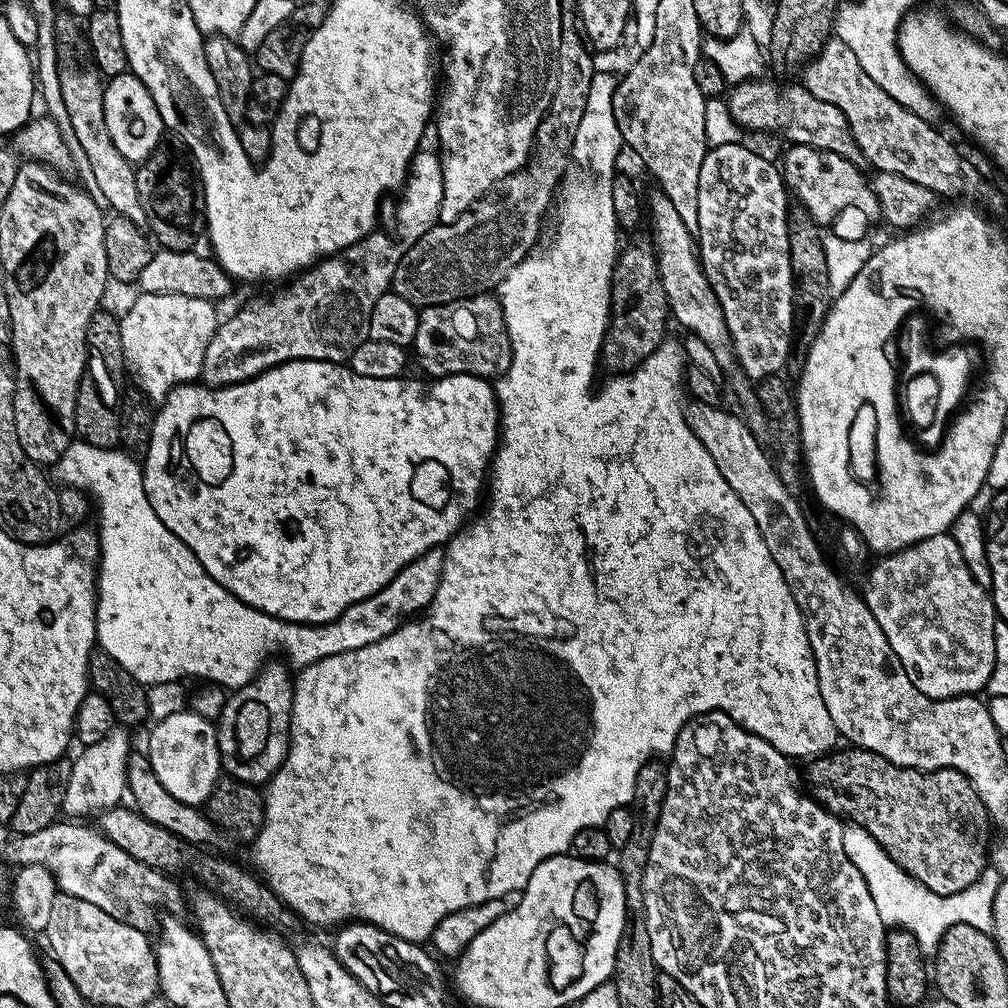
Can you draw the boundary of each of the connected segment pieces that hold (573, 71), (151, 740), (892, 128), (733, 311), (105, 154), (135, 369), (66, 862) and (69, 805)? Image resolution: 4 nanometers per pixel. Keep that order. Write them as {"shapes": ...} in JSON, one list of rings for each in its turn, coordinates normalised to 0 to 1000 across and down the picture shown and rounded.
{"shapes":[[[[561,15],[558,24],[559,27],[556,29],[556,47],[552,49],[552,87],[548,91],[548,100],[544,106],[544,111],[538,117],[538,121],[532,130],[530,150],[528,154],[524,156],[524,162],[510,173],[506,173],[502,177],[495,179],[478,197],[472,199],[468,205],[461,208],[450,220],[441,223],[434,220],[428,228],[423,232],[419,232],[419,236],[415,236],[415,240],[411,240],[411,244],[407,244],[407,248],[399,256],[399,260],[395,260],[395,268],[391,268],[391,276],[389,277],[389,285],[387,288],[391,292],[395,292],[395,296],[403,296],[403,300],[407,300],[413,303],[414,306],[419,307],[426,306],[429,302],[445,302],[451,298],[461,298],[467,294],[478,294],[487,291],[489,288],[495,287],[496,282],[502,276],[502,272],[506,272],[506,268],[510,268],[510,264],[514,264],[514,260],[521,258],[529,247],[531,247],[528,245],[531,244],[532,237],[536,234],[536,221],[539,220],[540,212],[548,200],[548,189],[555,185],[556,178],[559,177],[560,170],[563,169],[563,163],[565,167],[564,155],[567,149],[567,142],[569,141],[569,133],[573,133],[573,121],[577,121],[577,113],[581,109],[581,97],[585,89],[585,81],[589,74],[589,66],[587,67],[588,53],[585,51],[584,45],[577,39],[576,33],[571,29],[573,24],[572,17],[570,15]]],[[[189,704],[171,706],[161,711],[147,730],[145,749],[161,780],[177,796],[205,799],[215,774],[220,770],[214,718],[207,711],[197,710]]],[[[822,38],[813,55],[797,64],[796,71],[796,82],[808,97],[815,97],[815,101],[823,101],[823,105],[831,105],[831,109],[835,109],[858,160],[862,164],[865,162],[869,171],[903,177],[903,181],[919,185],[933,196],[953,194],[956,197],[953,199],[970,200],[971,205],[985,215],[995,212],[996,194],[980,180],[977,172],[970,170],[957,152],[951,151],[932,131],[929,123],[911,117],[911,113],[887,101],[887,97],[883,97],[883,93],[879,93],[879,89],[875,89],[875,85],[871,85],[855,65],[851,65],[851,58],[847,58],[847,50],[843,50],[839,42]]],[[[738,141],[724,144],[714,144],[711,147],[703,146],[701,153],[696,157],[696,169],[692,173],[692,216],[689,229],[692,231],[692,249],[694,262],[698,266],[700,276],[716,304],[716,312],[720,317],[720,327],[724,329],[726,346],[734,366],[747,379],[760,376],[761,373],[769,373],[779,368],[782,360],[782,351],[786,348],[786,269],[784,268],[784,240],[782,239],[782,211],[784,209],[784,191],[781,183],[778,182],[778,172],[770,167],[758,155],[753,155],[746,147],[741,147]]],[[[60,14],[56,17],[56,42],[58,45],[58,77],[62,85],[62,101],[65,101],[67,114],[66,126],[71,127],[70,138],[81,145],[81,153],[85,153],[85,161],[89,161],[89,170],[93,172],[93,181],[97,181],[97,188],[105,192],[107,206],[116,214],[129,216],[137,225],[147,226],[147,212],[144,199],[139,199],[139,183],[135,180],[132,160],[121,157],[117,145],[113,145],[113,137],[109,137],[109,129],[105,125],[105,105],[103,104],[104,76],[86,63],[75,61],[75,47],[81,44],[81,28],[76,17],[70,14]]],[[[142,291],[127,306],[124,313],[118,314],[121,331],[121,347],[126,368],[135,372],[134,380],[140,389],[151,399],[162,399],[169,386],[176,381],[193,378],[204,355],[204,345],[208,335],[212,335],[216,324],[214,317],[215,303],[209,298],[183,295],[173,291]]],[[[57,815],[38,823],[38,827],[16,829],[13,832],[13,837],[5,843],[5,851],[13,853],[16,859],[33,857],[50,863],[50,867],[56,873],[57,882],[63,888],[72,889],[81,895],[89,895],[93,899],[97,899],[97,903],[105,903],[105,907],[109,907],[109,911],[121,913],[131,921],[143,919],[143,916],[150,911],[151,897],[157,896],[158,893],[164,893],[165,896],[171,897],[178,891],[179,881],[171,874],[174,872],[170,868],[137,855],[137,851],[129,851],[129,847],[125,847],[125,843],[121,843],[121,839],[113,839],[113,835],[106,833],[102,825],[94,820],[91,820],[92,822],[85,821],[81,818],[84,816],[81,815],[63,816],[67,817]]],[[[112,724],[108,730],[101,732],[101,736],[93,736],[82,743],[79,751],[71,754],[71,767],[69,768],[69,780],[65,780],[65,792],[63,793],[63,809],[67,812],[85,812],[92,808],[104,806],[107,802],[114,802],[124,793],[126,783],[126,758],[129,749],[127,742],[127,730],[123,724]]]]}

